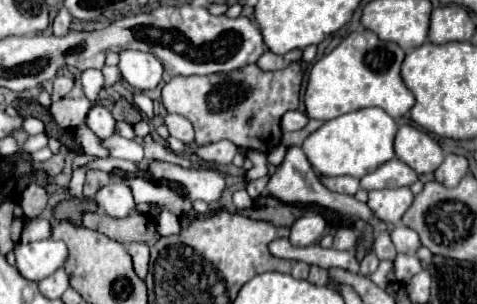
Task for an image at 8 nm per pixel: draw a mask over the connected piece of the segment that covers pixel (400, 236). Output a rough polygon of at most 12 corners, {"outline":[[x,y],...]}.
{"outline":[[403,226],[391,230],[397,252],[409,254],[421,248],[417,232]]}

